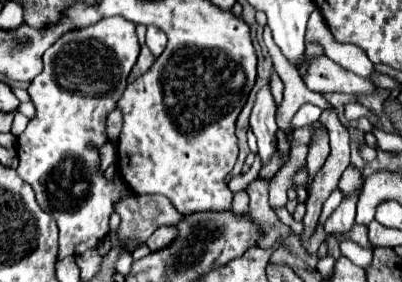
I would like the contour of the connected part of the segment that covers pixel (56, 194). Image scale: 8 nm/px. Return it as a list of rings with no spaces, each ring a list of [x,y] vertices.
[[[109,17],[95,25],[69,31],[61,35],[43,55],[43,71],[31,81],[29,95],[37,109],[37,115],[29,121],[25,129],[25,141],[19,137],[19,177],[29,183],[37,195],[37,203],[47,207],[47,213],[59,225],[59,255],[57,259],[79,255],[93,249],[97,241],[109,231],[109,215],[113,213],[113,203],[123,193],[131,193],[121,181],[105,181],[103,171],[99,171],[99,141],[107,143],[105,119],[115,109],[119,95],[123,95],[131,67],[139,55],[139,43],[135,35],[135,25],[131,21]]]

